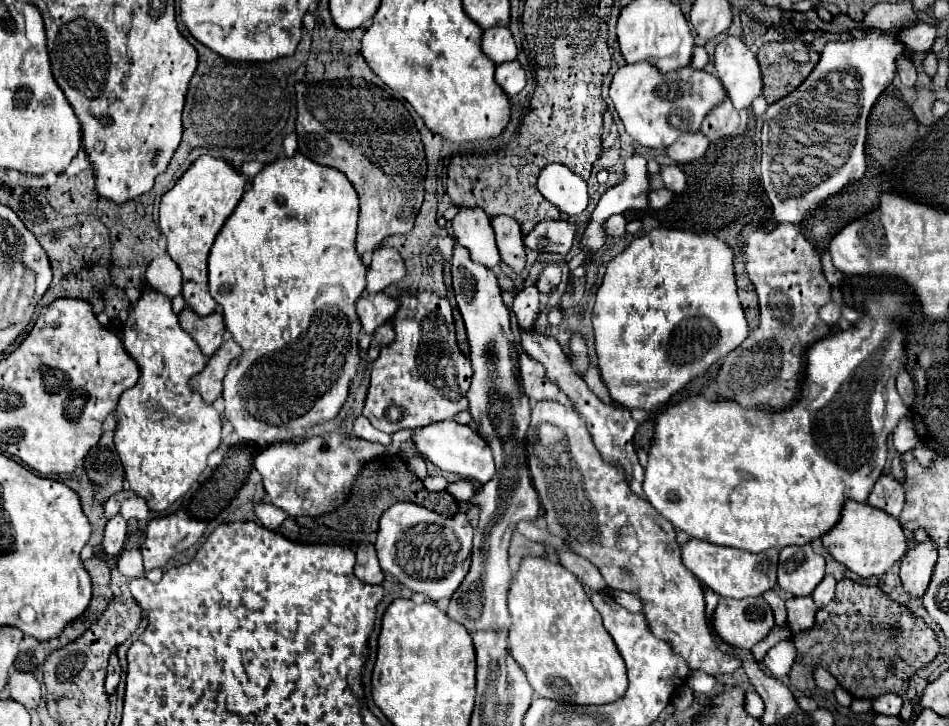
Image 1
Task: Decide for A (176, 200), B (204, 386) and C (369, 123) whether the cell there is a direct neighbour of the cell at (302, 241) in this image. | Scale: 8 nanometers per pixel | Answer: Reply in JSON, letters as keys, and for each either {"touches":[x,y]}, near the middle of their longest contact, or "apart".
{"A":{"touches":[212,246]},"B":{"touches":[231,364]},"C":{"touches":[352,187]}}

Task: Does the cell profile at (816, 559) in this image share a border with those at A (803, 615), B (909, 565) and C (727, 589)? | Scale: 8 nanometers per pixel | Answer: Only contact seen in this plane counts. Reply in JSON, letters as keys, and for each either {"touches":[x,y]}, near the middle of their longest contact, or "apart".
{"A":{"touches":[801,595]},"B":"apart","C":{"touches":[776,568]}}

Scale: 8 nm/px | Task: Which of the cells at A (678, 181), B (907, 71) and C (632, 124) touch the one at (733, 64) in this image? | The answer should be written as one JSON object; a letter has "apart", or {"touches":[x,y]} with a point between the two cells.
{"A":"apart","B":"apart","C":{"touches":[722,85]}}

